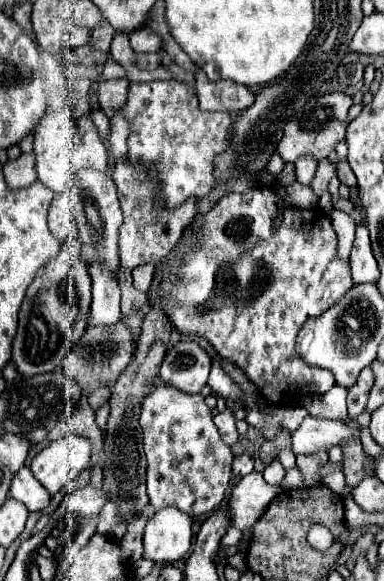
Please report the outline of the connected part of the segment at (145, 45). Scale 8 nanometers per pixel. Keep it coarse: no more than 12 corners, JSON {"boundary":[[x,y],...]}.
{"boundary":[[147,26],[132,32],[129,42],[138,53],[159,52],[163,40]]}

